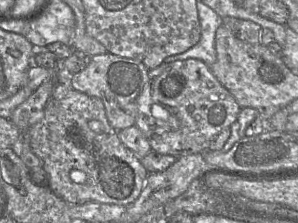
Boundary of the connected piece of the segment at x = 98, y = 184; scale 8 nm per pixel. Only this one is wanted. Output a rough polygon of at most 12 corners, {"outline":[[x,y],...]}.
{"outline":[[55,85],[28,129],[50,190],[68,205],[128,206],[148,172],[102,101]]}

